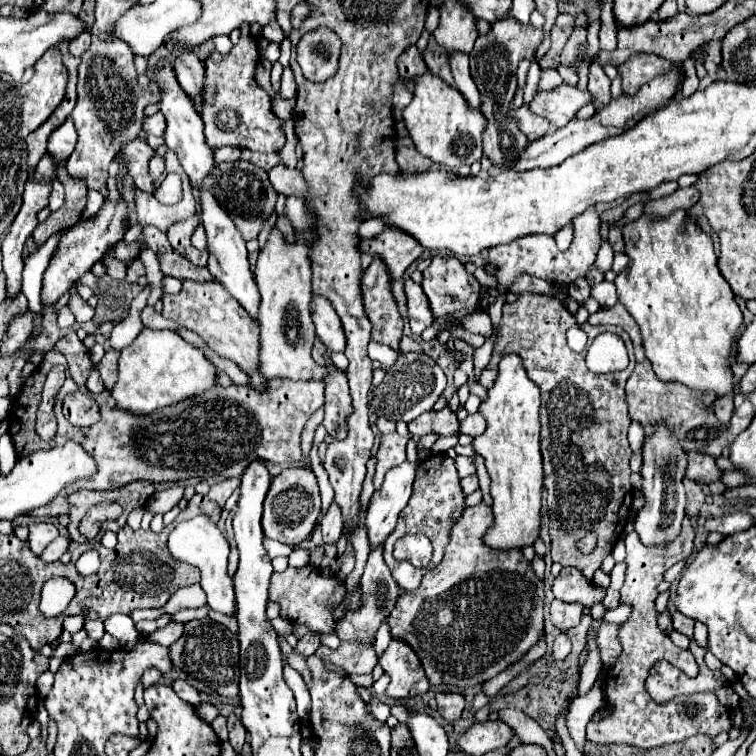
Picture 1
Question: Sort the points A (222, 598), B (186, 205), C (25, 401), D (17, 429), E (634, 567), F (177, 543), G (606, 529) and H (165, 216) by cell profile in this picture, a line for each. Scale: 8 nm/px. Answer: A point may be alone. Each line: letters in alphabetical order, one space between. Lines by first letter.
A F
B H
C D
E
G

